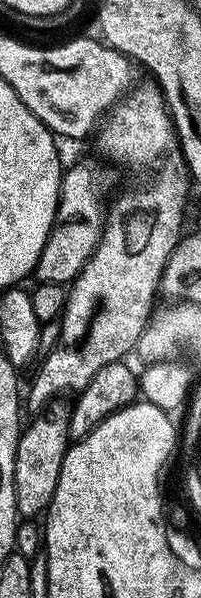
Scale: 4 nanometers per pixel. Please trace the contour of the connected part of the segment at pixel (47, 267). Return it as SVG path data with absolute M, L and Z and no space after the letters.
M78 162L71 170L69 167L63 173L58 211L44 244L44 252L40 252L40 260L32 275L35 283L65 287L78 277L78 273L84 268L84 264L88 264L92 252L98 247L108 213L106 193L114 186L113 176L105 170L105 165L102 166L97 166L94 162Z

